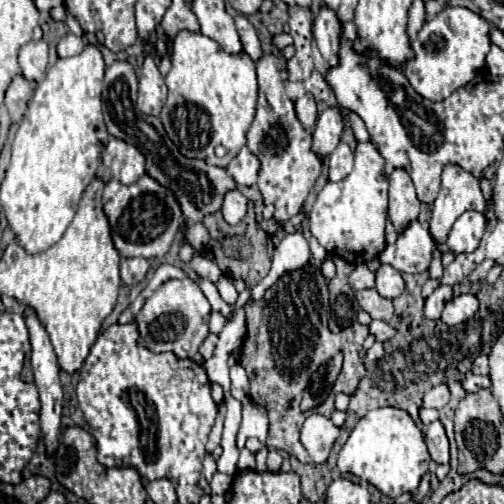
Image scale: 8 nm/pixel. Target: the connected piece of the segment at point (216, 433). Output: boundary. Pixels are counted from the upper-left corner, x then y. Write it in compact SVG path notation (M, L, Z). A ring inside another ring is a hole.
M225 401L219 403L219 413L217 413L217 419L215 419L215 425L209 433L209 443L207 443L207 451L213 451L219 441L221 441L221 429L223 429L223 417L225 417Z

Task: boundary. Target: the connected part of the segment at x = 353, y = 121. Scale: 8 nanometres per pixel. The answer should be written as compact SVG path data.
M348 111L348 116L350 118L350 125L356 140L360 142L369 141L370 135L362 119L356 113L353 113L352 111Z

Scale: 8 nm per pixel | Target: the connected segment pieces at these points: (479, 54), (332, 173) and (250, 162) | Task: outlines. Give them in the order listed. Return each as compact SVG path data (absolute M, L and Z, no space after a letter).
M445 7L437 17L429 19L419 31L419 43L423 45L425 55L413 55L403 69L413 89L429 101L441 101L469 83L483 67L485 55L491 47L489 27L491 25L481 15L465 7Z
M339 143L329 155L329 181L345 179L353 169L353 151L347 143Z
M243 147L239 155L227 165L227 173L235 179L235 183L245 187L253 187L257 183L257 171L259 171L259 161L247 147Z

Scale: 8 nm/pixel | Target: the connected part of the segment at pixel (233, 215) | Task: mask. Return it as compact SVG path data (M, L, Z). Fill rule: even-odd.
M239 189L227 191L225 199L223 199L221 211L223 211L223 217L225 217L225 221L229 225L237 225L243 219L245 211L247 211L247 199L245 199L245 195L241 195Z

